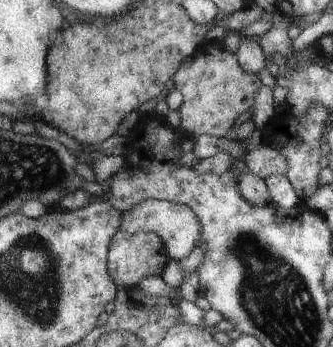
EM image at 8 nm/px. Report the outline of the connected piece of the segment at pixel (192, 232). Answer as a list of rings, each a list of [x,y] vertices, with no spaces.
[[[157,199],[142,201],[134,209],[125,212],[121,230],[126,231],[126,233],[152,232],[160,235],[164,245],[166,245],[169,257],[178,261],[190,257],[194,247],[201,242],[202,237],[202,223],[189,205]]]

